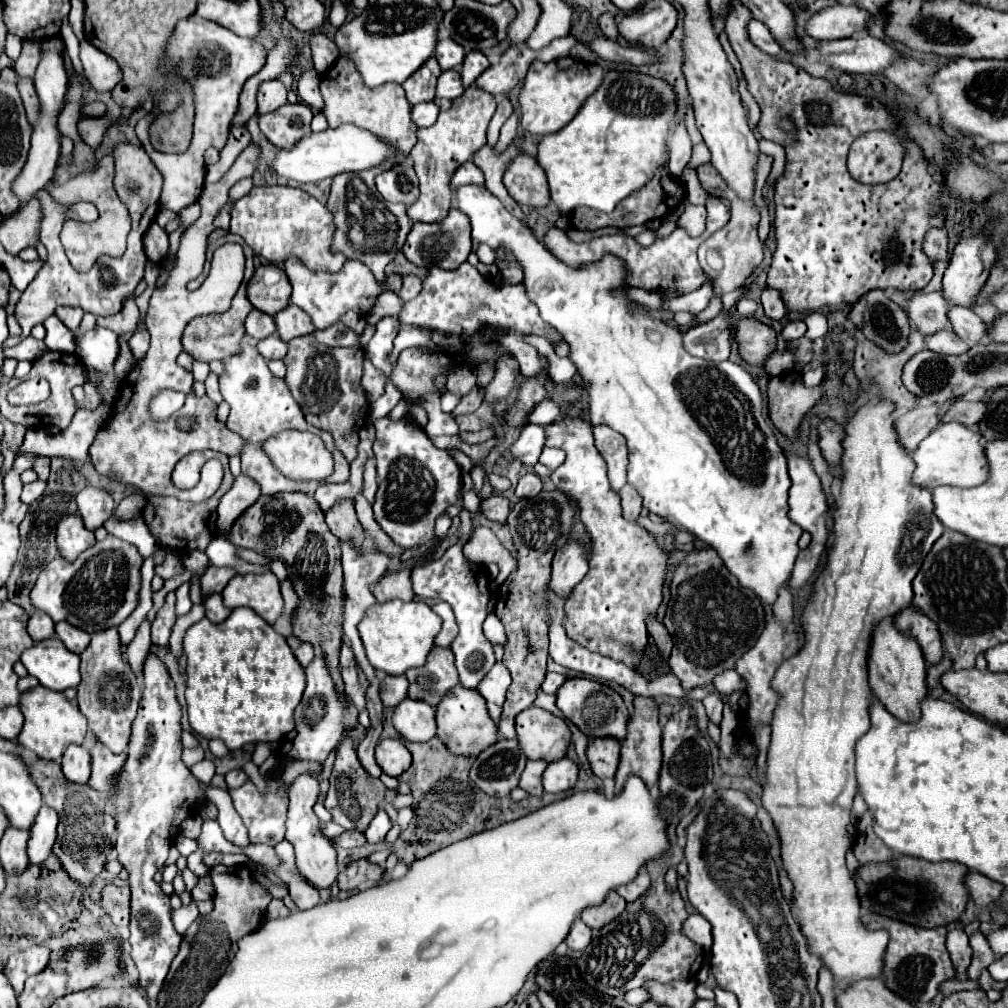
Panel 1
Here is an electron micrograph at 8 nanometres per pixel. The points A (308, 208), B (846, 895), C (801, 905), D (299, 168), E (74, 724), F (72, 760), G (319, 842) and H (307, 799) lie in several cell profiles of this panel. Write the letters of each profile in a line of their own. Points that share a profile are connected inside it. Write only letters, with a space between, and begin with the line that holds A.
A
B C
D
E
F
G H

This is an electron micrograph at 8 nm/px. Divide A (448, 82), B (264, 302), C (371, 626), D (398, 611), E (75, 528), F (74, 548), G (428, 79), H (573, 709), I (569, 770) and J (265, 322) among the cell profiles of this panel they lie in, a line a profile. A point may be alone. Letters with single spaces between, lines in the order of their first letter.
A
B
C D
E F
G
H
I
J

